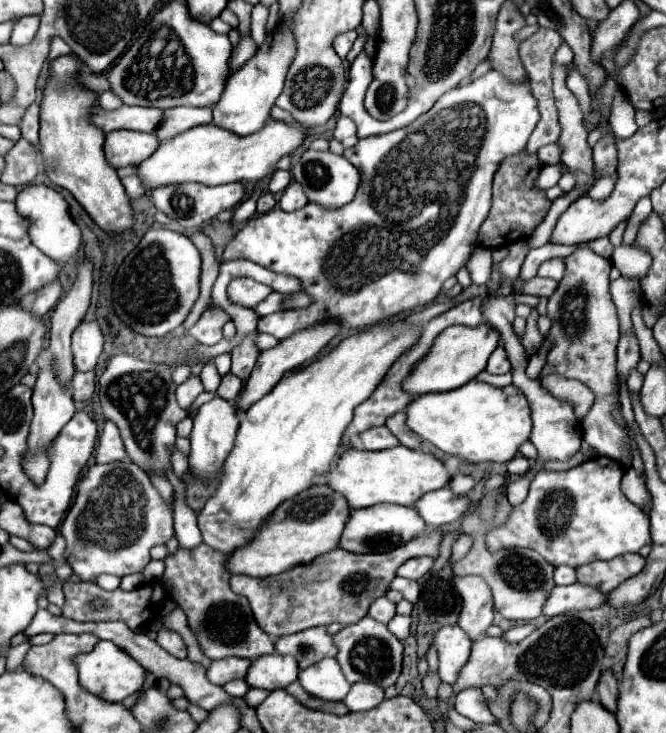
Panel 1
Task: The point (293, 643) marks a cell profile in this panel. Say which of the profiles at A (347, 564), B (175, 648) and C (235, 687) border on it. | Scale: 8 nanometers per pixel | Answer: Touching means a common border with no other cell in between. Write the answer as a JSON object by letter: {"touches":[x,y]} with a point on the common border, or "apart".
{"A":{"touches":[301,631]},"B":"apart","C":"apart"}

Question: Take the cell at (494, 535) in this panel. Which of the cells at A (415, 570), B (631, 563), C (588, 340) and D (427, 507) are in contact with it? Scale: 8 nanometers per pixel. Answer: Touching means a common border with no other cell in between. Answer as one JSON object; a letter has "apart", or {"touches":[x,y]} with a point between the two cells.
{"A":"apart","B":{"touches":[608,559]},"C":{"touches":[612,458]},"D":"apart"}

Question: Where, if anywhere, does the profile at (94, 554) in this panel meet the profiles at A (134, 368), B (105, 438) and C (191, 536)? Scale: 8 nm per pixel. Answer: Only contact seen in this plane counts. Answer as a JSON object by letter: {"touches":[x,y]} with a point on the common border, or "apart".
{"A":{"touches":[136,464]},"B":{"touches":[110,461]},"C":{"touches":[172,517]}}

